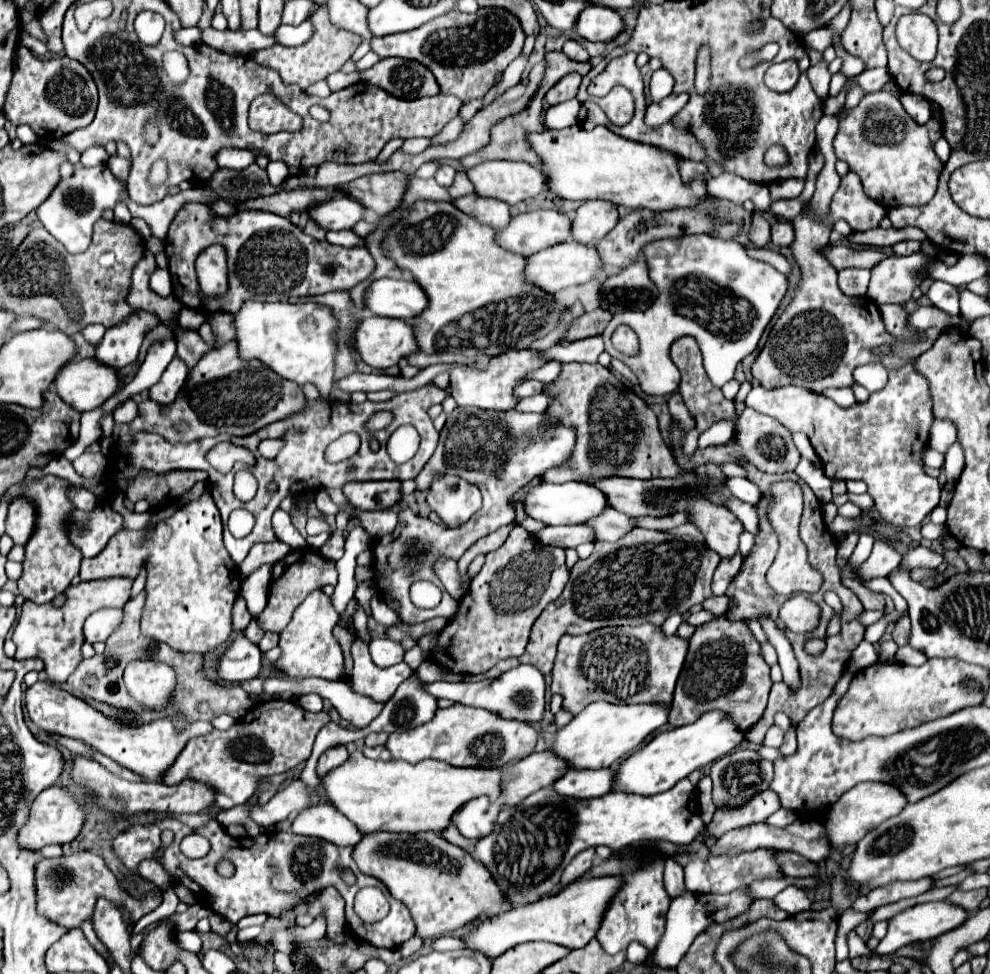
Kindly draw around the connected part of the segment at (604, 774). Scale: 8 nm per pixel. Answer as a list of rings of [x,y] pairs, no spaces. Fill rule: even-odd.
[[[603,769],[603,771],[581,771],[573,773],[567,771],[563,777],[559,777],[553,783],[553,789],[563,797],[575,797],[575,799],[593,799],[601,797],[611,791],[615,771]]]

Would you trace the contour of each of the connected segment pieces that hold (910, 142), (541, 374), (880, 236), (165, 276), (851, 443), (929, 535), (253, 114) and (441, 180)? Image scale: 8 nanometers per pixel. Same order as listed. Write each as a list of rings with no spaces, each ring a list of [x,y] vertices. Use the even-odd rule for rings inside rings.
[[[881,89],[863,95],[853,109],[841,109],[839,131],[833,141],[837,159],[849,163],[849,169],[861,177],[863,191],[885,209],[927,203],[935,195],[943,169],[943,163],[933,151],[935,141],[943,137],[941,123],[933,117],[925,125],[915,123],[903,109],[901,95],[901,89],[897,93]]]
[[[551,361],[551,363],[543,365],[541,369],[535,369],[535,371],[531,371],[531,375],[527,375],[527,379],[537,379],[537,381],[543,381],[543,383],[549,383],[549,381],[553,381],[553,379],[557,377],[557,373],[559,373],[559,367],[561,367],[561,363],[557,363],[557,361]]]
[[[903,227],[903,229],[869,229],[869,231],[861,231],[861,233],[851,233],[849,241],[855,245],[863,245],[863,247],[891,247],[899,241],[923,241],[925,233],[921,233],[921,229],[917,227]]]
[[[155,269],[153,275],[151,275],[151,281],[149,281],[149,287],[157,295],[161,295],[161,297],[169,295],[171,293],[171,277],[169,277],[169,271],[167,269]]]
[[[909,361],[899,369],[891,369],[889,381],[881,391],[871,393],[865,403],[857,401],[847,409],[839,407],[833,399],[821,397],[809,389],[793,385],[779,389],[765,389],[761,385],[753,385],[745,405],[759,413],[779,419],[791,431],[803,431],[809,437],[815,453],[823,461],[823,471],[829,479],[865,481],[869,495],[875,499],[875,507],[881,513],[883,521],[895,527],[915,527],[925,519],[925,515],[929,515],[937,507],[941,493],[939,481],[929,477],[923,465],[923,453],[929,445],[929,429],[935,419],[931,409],[933,403],[931,403],[929,381],[915,369],[915,361]]]
[[[925,523],[925,525],[923,525],[923,529],[921,529],[921,533],[923,533],[923,537],[925,537],[925,539],[931,539],[931,541],[939,539],[943,533],[947,533],[947,535],[949,535],[949,531],[947,531],[945,527],[935,525],[935,523]]]
[[[261,95],[251,103],[249,127],[261,133],[277,131],[299,131],[303,125],[301,117],[293,115],[283,103],[273,103],[273,95]]]
[[[441,165],[441,167],[437,169],[437,173],[435,173],[435,181],[437,181],[439,185],[443,185],[443,187],[449,187],[449,183],[453,183],[455,173],[457,173],[457,171],[455,171],[451,165]]]

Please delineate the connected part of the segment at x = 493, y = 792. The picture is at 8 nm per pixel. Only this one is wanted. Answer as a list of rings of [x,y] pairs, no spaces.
[[[361,751],[351,753],[345,763],[321,777],[329,803],[355,823],[363,835],[373,831],[441,833],[451,823],[451,815],[473,797],[487,795],[495,801],[497,793],[501,793],[499,781],[499,769],[461,769],[435,759],[425,759],[415,765],[401,759],[373,761]]]

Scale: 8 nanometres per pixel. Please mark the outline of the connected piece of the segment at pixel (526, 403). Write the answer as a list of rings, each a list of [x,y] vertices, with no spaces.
[[[539,393],[539,395],[533,395],[533,397],[521,399],[515,409],[517,409],[517,411],[535,411],[535,413],[543,413],[547,407],[549,407],[547,397],[545,397],[543,393]]]

